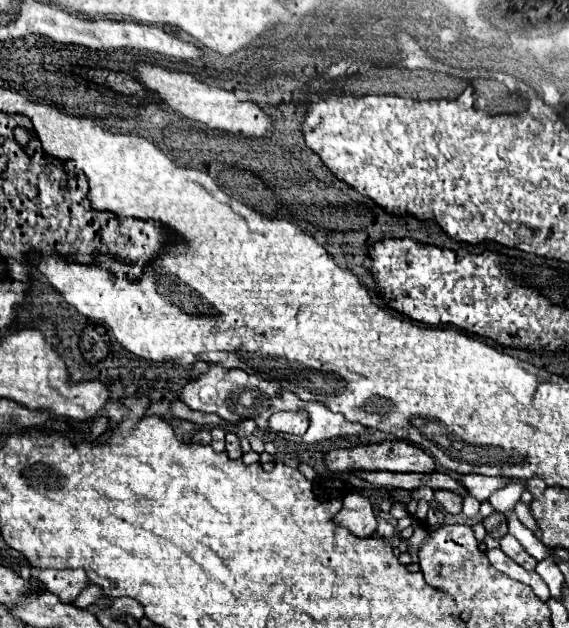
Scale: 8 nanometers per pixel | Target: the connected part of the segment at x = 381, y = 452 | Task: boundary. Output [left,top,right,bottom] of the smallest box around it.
[326,440,436,474]

